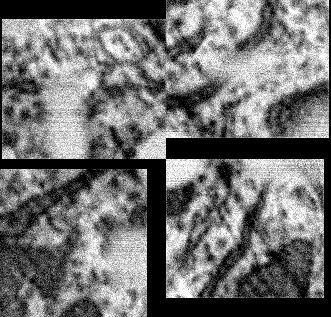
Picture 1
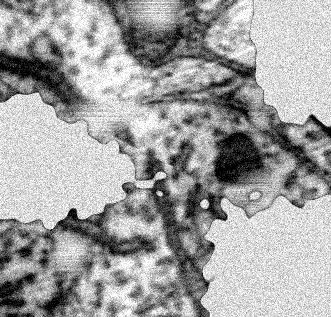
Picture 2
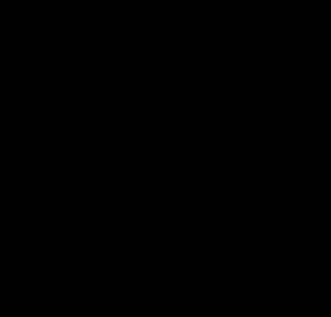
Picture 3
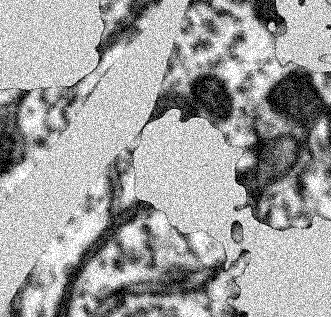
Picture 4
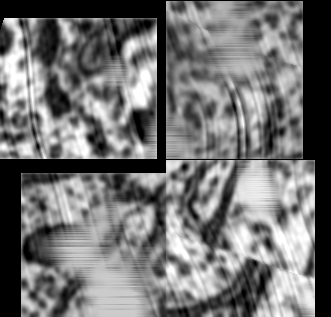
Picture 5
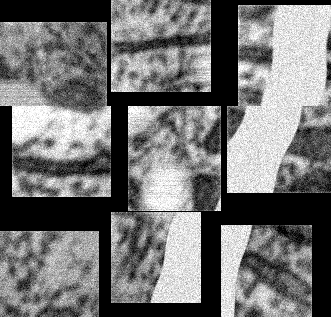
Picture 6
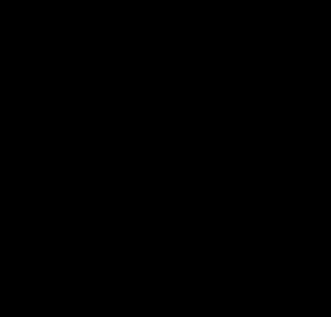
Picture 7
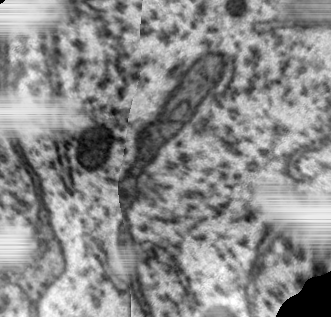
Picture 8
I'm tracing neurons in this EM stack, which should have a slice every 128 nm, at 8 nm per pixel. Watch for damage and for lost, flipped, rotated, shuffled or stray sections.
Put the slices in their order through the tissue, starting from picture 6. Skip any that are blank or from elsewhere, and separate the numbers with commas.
6, 2, 1, 4, 5, 8

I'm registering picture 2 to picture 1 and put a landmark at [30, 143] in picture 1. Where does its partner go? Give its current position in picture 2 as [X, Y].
[117, 281]

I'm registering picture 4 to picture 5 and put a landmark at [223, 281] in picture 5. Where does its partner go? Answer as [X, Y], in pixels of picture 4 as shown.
[123, 224]

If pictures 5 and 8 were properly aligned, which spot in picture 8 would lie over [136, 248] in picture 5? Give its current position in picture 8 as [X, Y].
[44, 176]

